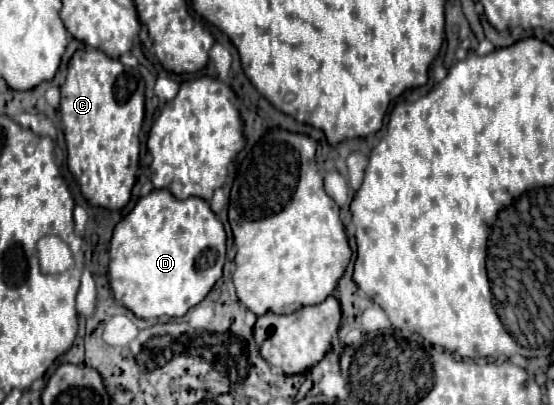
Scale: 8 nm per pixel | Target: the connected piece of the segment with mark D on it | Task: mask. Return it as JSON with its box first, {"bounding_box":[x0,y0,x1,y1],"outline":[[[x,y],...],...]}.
{"bounding_box":[107,190,225,318],"outline":[[[151,190],[113,230],[107,270],[111,292],[137,318],[185,316],[221,278],[225,240],[225,228],[205,200],[177,200],[169,190]]]}

